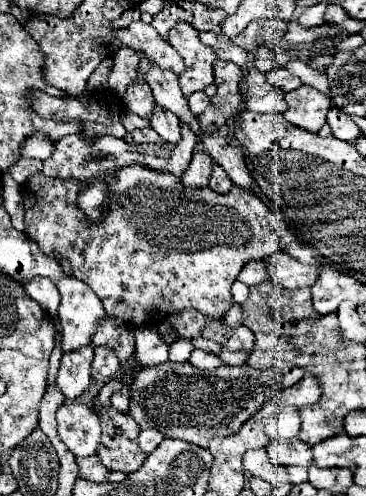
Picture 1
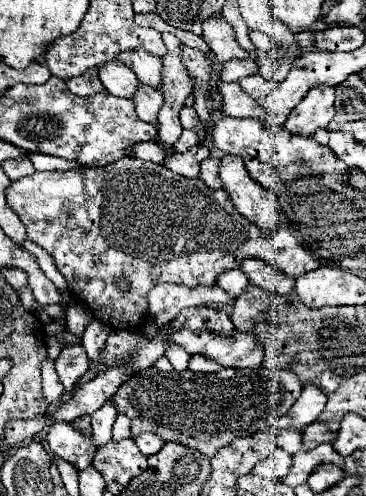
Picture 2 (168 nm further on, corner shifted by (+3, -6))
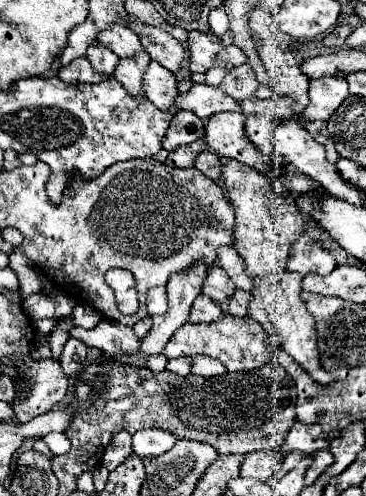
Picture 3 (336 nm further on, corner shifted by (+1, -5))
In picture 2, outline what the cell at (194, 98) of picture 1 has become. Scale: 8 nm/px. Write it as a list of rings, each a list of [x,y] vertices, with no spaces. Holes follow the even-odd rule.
[[[191,106],[181,108],[181,112],[179,112],[179,120],[181,120],[181,126],[183,126],[185,130],[193,130],[193,132],[197,132],[197,136],[201,136],[201,142],[205,140],[205,128],[203,128],[203,124],[201,124],[197,112],[195,112]]]

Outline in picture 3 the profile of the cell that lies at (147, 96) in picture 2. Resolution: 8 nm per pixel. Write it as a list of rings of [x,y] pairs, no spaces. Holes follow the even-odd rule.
[[[143,51],[143,55],[137,55],[135,59],[121,59],[119,69],[115,69],[115,79],[125,87],[125,91],[131,97],[143,99],[145,91],[143,91],[143,75],[147,65],[151,63],[149,53]]]

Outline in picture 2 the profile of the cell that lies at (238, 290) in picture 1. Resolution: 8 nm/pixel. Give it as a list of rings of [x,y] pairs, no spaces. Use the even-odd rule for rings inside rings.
[[[157,284],[151,288],[149,296],[149,314],[157,326],[173,320],[177,312],[189,306],[203,306],[203,304],[227,304],[231,298],[221,288],[203,288],[203,286],[179,286],[179,284]]]

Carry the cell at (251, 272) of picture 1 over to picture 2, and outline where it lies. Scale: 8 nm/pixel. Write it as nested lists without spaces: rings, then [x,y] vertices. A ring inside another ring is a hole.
[[[237,268],[237,270],[225,270],[219,278],[217,278],[217,286],[223,288],[231,298],[237,298],[245,288],[247,288],[249,280],[247,276]]]

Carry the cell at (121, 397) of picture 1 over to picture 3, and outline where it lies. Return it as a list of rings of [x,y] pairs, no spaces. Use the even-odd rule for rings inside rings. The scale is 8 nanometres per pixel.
[[[119,429],[113,433],[111,443],[105,447],[101,465],[107,467],[107,471],[113,471],[119,463],[123,463],[127,459],[127,455],[131,455],[131,433],[127,433],[125,429]]]

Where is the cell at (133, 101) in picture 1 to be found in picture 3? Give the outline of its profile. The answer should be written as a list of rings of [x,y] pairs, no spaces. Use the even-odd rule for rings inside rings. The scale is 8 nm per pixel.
[[[103,45],[89,47],[87,59],[91,61],[95,71],[99,71],[99,73],[103,73],[107,77],[113,77],[115,67],[119,65],[119,57],[113,51],[107,51],[107,47],[103,47]]]

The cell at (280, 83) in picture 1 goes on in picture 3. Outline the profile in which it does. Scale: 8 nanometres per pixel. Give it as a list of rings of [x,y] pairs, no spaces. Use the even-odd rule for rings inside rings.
[[[239,65],[225,75],[225,79],[219,87],[223,91],[227,91],[227,95],[231,95],[235,101],[241,103],[243,99],[249,99],[257,91],[259,83],[249,65]]]

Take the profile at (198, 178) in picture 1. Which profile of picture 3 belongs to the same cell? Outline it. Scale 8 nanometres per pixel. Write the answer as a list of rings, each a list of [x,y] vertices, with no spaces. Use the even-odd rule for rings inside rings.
[[[197,139],[195,143],[191,143],[191,145],[181,145],[181,147],[177,147],[175,151],[171,151],[169,153],[169,157],[167,157],[167,165],[169,167],[181,167],[181,169],[185,169],[185,167],[193,167],[193,161],[195,161],[195,157],[205,149],[205,141],[203,139]]]

